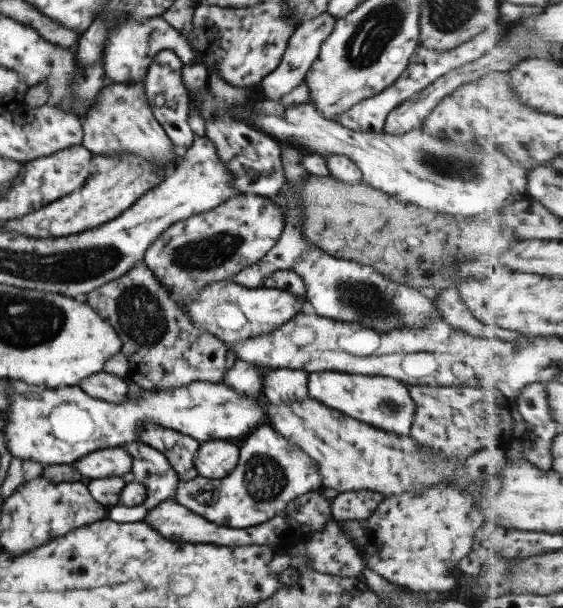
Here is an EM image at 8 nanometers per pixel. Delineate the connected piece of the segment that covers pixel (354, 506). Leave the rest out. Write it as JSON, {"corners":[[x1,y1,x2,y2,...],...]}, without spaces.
{"corners":[[372,490,342,492,332,499,330,513,334,520,365,521,382,501,383,496]]}

